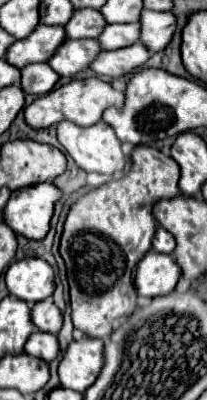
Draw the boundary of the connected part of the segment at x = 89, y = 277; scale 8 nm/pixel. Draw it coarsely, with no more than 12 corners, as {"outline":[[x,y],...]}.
{"outline":[[138,145],[72,203],[60,255],[72,323],[110,337],[180,167]]}

